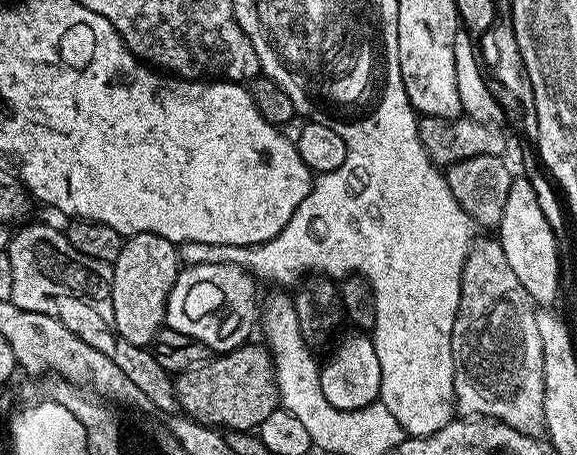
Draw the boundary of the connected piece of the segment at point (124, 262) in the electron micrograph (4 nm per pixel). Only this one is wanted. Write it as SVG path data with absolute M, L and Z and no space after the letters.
M141 232L140 235L132 235L124 242L121 253L115 259L111 268L113 281L111 282L111 300L113 301L113 321L117 333L125 337L138 347L147 347L154 344L155 334L162 331L167 321L167 302L169 293L177 281L181 264L176 244L170 243L165 237L157 237L157 233Z

